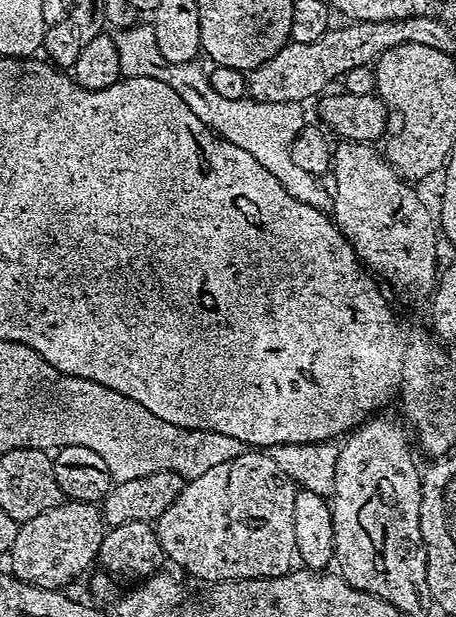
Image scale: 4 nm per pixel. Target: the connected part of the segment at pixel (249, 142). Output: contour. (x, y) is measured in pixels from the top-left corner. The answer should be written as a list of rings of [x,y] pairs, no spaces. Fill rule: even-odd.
[[[138,23],[129,29],[116,30],[113,42],[119,53],[119,67],[122,77],[146,77],[159,79],[159,83],[167,83],[191,112],[197,118],[203,119],[205,126],[216,136],[222,137],[227,143],[235,143],[242,151],[255,155],[275,179],[292,195],[299,199],[299,203],[307,203],[307,207],[315,207],[326,211],[332,210],[333,199],[328,188],[320,189],[318,178],[307,171],[299,171],[291,159],[291,143],[295,135],[307,124],[307,117],[302,102],[295,103],[259,103],[250,101],[248,96],[239,99],[223,99],[219,91],[215,91],[209,82],[209,73],[200,69],[200,64],[188,61],[187,63],[171,63],[163,59],[159,51],[159,43],[155,43],[155,31],[152,24]]]

